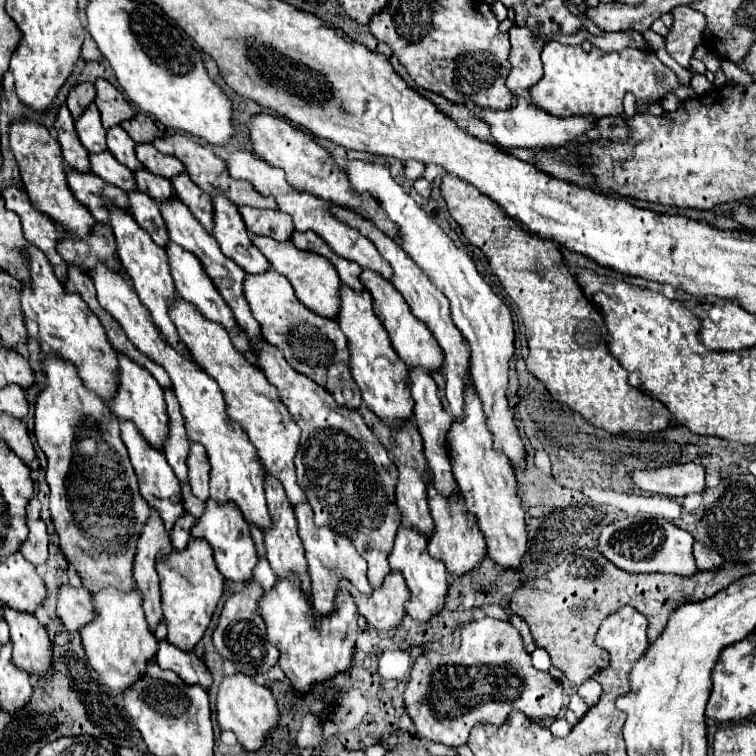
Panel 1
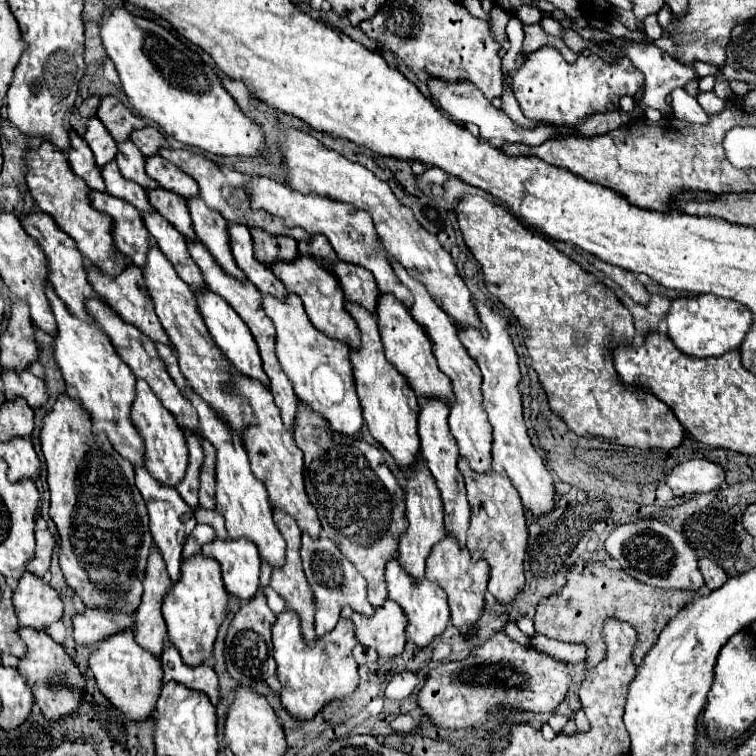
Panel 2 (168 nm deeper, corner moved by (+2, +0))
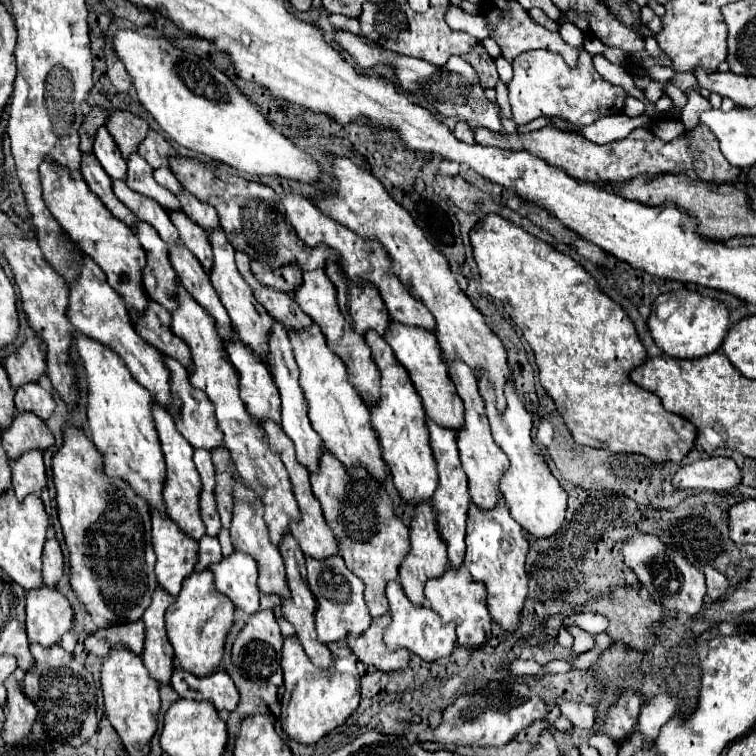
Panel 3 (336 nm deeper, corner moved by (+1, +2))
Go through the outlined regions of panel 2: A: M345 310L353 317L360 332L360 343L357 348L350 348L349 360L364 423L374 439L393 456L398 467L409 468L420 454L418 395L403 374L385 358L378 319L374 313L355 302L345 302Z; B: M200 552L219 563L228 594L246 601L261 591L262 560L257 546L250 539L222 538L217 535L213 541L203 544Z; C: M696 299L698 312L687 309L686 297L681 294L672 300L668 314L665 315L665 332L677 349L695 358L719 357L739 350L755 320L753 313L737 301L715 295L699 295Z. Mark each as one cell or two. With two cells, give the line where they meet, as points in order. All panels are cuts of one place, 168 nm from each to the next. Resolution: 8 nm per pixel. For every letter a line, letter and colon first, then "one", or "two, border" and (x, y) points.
A: one
B: one
C: one

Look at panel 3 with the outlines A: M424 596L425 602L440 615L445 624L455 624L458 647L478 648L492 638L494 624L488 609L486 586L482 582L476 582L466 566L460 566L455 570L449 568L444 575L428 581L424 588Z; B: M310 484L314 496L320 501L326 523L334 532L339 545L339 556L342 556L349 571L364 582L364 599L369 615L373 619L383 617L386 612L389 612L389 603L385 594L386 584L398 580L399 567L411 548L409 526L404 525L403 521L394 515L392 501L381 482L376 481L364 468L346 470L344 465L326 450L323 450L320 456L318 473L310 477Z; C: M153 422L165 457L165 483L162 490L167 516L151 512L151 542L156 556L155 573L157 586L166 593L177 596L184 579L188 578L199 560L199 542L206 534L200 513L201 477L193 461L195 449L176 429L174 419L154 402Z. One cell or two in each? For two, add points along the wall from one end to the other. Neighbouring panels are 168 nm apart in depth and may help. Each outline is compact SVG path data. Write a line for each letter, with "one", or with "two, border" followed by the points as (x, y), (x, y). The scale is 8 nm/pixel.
A: one
B: one
C: two, border (166, 516), (169, 516), (180, 529), (198, 542)

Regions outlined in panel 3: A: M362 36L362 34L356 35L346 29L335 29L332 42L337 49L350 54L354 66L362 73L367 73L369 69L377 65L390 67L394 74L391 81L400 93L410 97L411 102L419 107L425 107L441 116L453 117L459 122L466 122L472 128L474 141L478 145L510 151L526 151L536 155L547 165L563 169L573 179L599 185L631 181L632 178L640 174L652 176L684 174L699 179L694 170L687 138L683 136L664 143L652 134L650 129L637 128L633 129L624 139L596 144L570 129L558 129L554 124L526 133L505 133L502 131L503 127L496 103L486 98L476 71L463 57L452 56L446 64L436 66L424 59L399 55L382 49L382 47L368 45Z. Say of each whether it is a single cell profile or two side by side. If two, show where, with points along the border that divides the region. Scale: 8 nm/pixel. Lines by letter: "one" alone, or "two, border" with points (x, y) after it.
A: two, border (472, 128), (483, 126), (502, 132)

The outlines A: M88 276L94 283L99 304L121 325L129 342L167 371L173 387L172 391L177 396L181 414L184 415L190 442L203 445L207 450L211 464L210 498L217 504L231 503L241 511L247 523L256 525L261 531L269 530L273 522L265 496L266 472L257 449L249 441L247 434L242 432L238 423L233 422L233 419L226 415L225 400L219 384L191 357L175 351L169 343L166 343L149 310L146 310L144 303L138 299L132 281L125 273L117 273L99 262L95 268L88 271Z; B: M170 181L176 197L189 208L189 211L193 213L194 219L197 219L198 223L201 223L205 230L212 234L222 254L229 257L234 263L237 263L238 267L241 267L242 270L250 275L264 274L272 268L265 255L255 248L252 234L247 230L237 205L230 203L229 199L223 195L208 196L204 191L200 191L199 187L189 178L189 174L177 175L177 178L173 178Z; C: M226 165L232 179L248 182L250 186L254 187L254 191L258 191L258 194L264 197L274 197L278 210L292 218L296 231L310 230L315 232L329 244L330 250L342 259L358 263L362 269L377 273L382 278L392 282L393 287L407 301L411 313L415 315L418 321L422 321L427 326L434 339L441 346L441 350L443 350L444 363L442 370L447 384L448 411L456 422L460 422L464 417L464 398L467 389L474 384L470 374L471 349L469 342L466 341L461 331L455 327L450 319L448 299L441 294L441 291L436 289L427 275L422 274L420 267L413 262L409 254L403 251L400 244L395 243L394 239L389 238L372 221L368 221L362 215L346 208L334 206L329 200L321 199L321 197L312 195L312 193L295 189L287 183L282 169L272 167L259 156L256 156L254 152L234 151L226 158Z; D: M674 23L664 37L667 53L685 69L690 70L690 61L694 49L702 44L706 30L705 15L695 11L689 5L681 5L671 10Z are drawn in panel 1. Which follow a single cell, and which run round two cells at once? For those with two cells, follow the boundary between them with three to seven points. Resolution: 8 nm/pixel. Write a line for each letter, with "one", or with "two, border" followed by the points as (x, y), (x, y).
A: one
B: two, border (212, 196), (213, 215), (212, 233)
C: two, border (333, 205), (331, 211), (364, 235), (390, 264), (392, 281)
D: one

